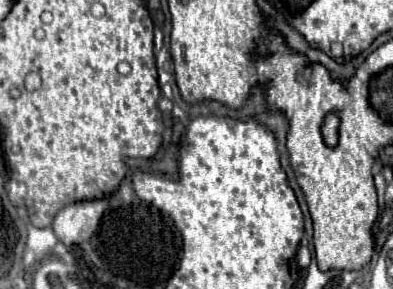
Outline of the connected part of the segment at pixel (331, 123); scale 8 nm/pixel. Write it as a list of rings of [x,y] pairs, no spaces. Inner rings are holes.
[[[329,112],[325,116],[321,134],[323,134],[323,140],[327,146],[331,146],[331,148],[337,146],[337,140],[339,140],[339,114],[337,112]]]

